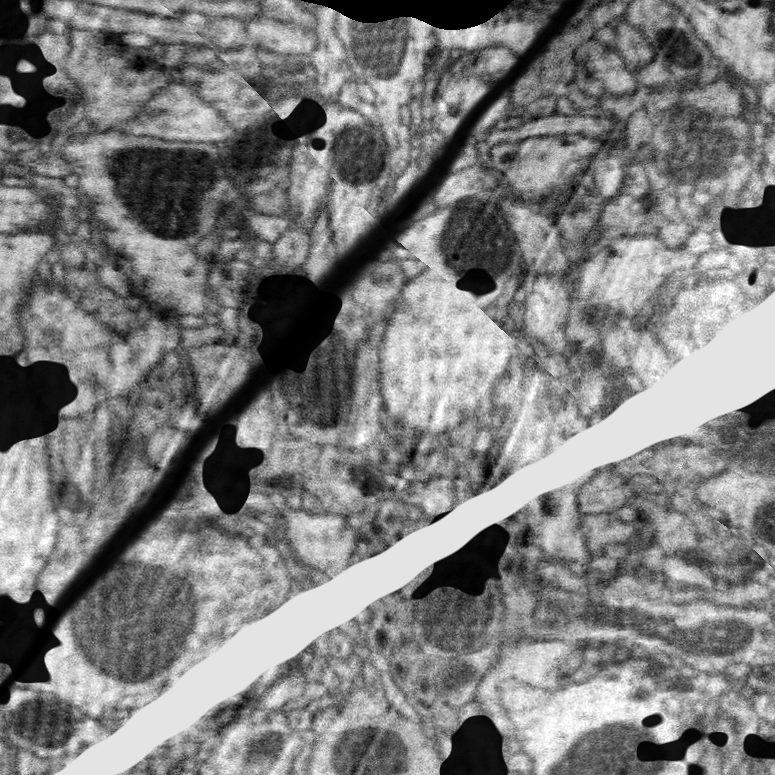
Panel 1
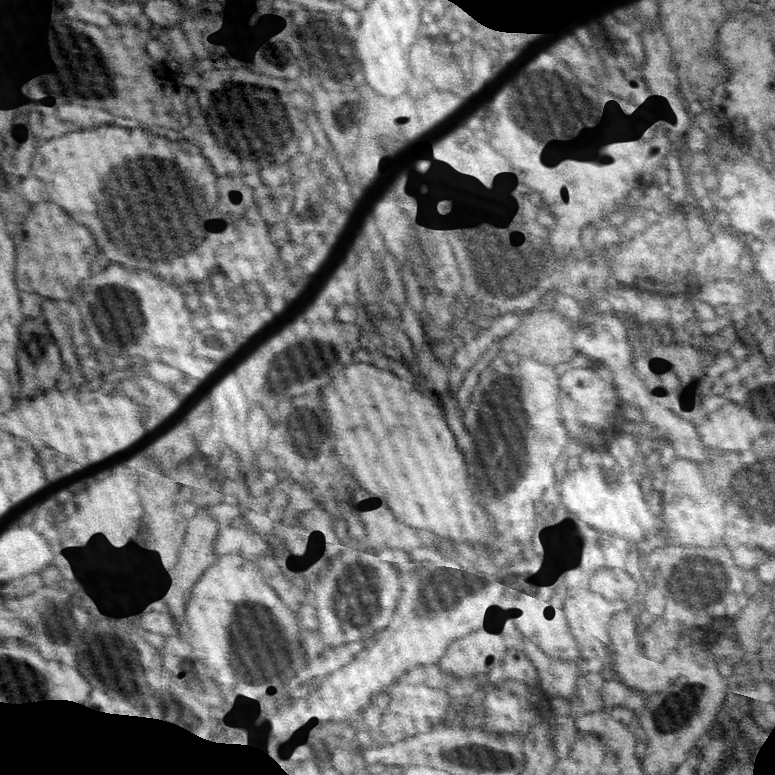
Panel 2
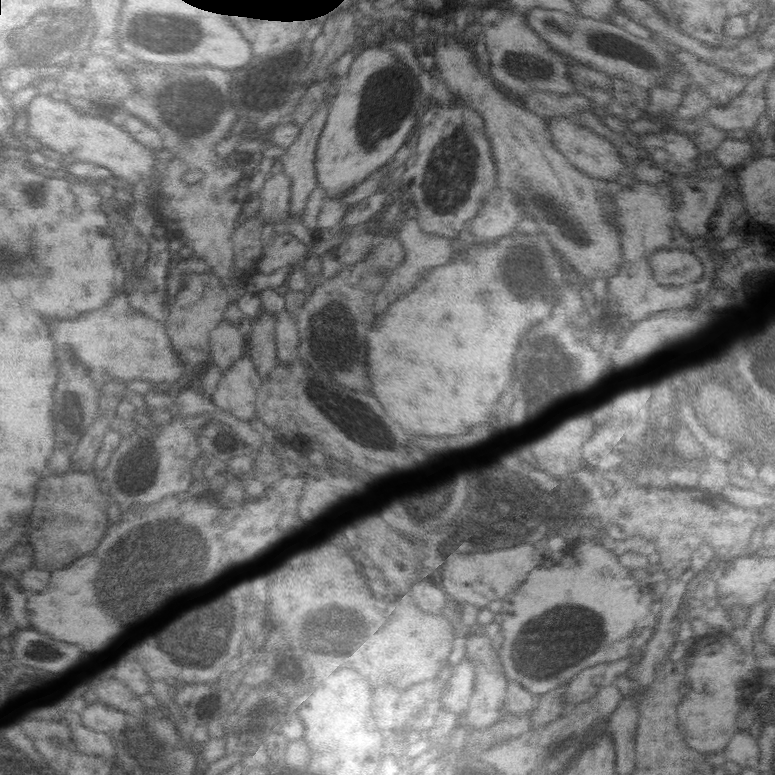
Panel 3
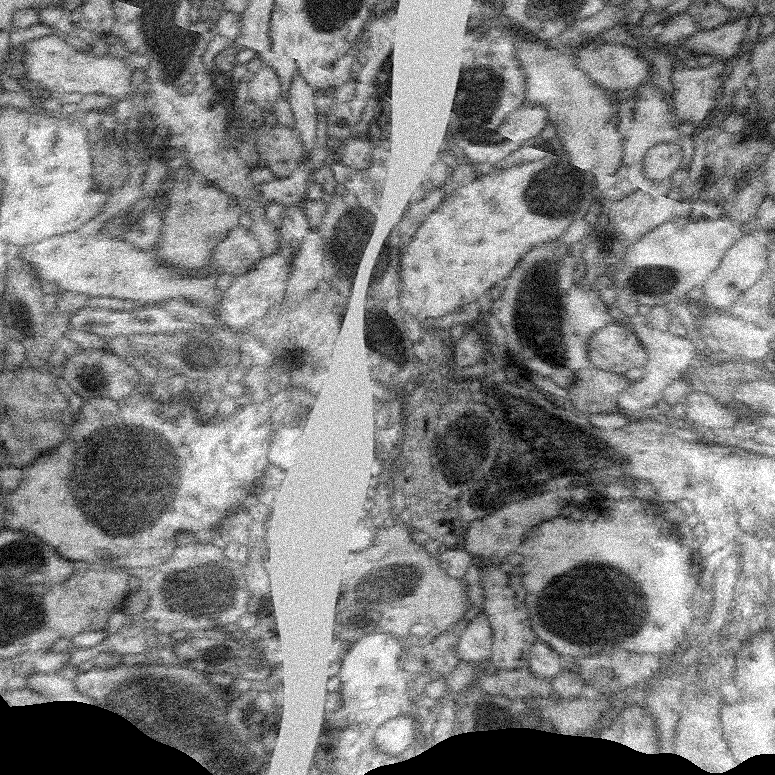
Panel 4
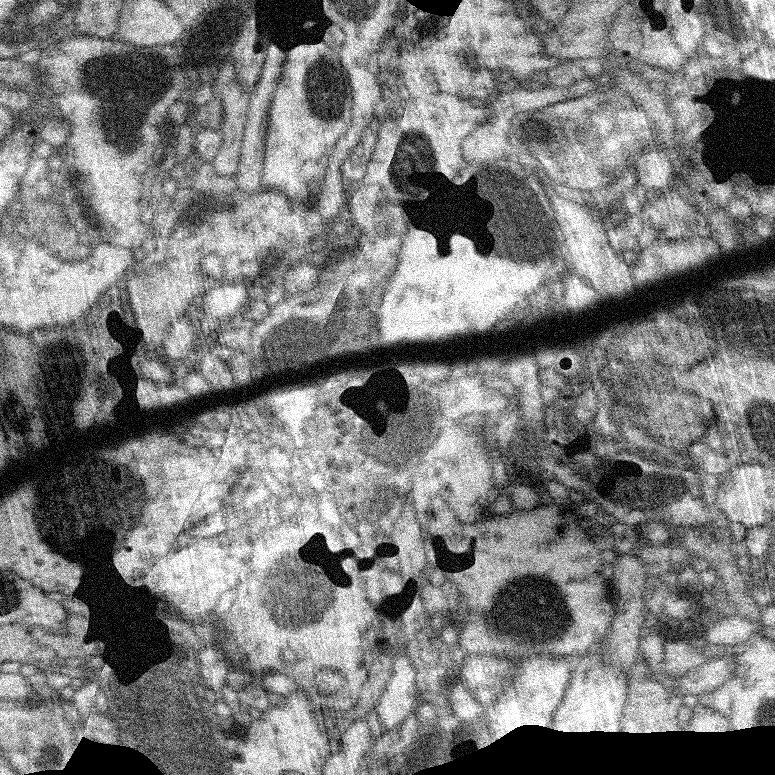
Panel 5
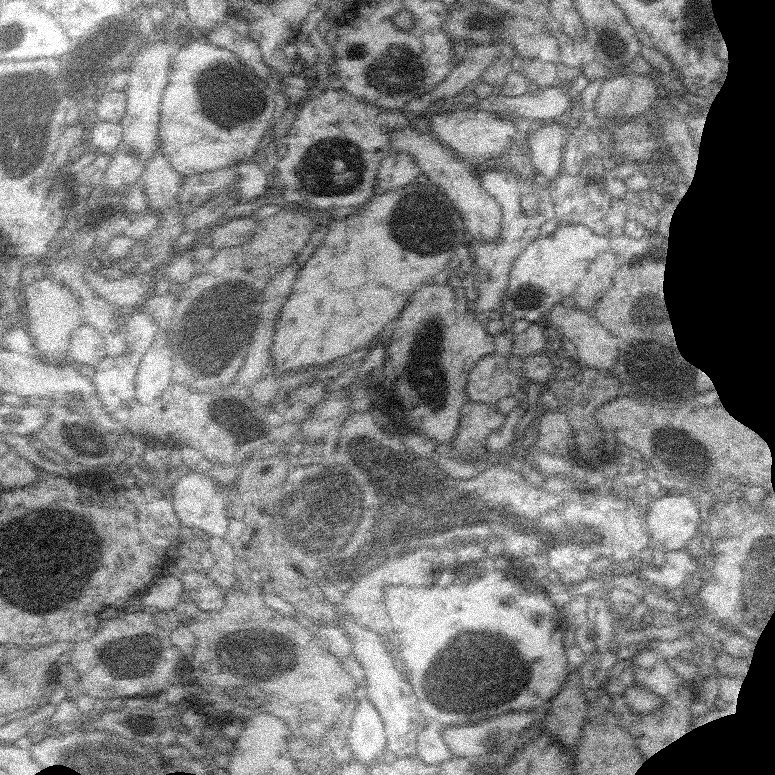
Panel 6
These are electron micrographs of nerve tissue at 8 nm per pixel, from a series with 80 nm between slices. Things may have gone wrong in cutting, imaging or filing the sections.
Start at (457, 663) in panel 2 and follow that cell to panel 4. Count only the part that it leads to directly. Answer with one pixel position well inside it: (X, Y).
(619, 69)

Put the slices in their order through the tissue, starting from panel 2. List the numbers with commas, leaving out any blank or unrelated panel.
2, 3, 4, 6, 1, 5

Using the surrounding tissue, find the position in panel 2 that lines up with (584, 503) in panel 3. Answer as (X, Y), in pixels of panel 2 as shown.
(558, 262)

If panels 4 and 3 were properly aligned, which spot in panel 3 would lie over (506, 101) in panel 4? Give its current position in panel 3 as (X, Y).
(484, 175)

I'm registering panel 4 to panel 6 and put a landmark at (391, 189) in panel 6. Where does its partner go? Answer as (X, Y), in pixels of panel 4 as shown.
(520, 132)

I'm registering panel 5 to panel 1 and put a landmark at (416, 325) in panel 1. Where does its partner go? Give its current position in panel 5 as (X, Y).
(414, 274)

